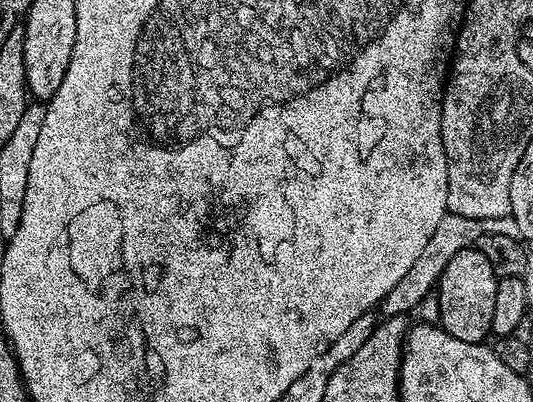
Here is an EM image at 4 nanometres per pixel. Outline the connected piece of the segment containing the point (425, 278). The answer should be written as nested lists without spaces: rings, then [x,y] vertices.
[[[444,214],[441,223],[434,228],[430,241],[422,250],[418,260],[414,260],[406,276],[394,286],[380,303],[380,312],[383,317],[403,317],[406,310],[413,311],[420,305],[423,299],[429,297],[435,289],[437,282],[450,262],[462,250],[467,250],[475,245],[475,242],[484,234],[513,233],[515,231],[514,221],[507,218],[468,218],[457,214]]]

